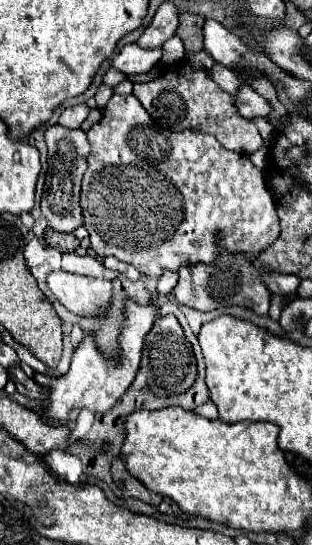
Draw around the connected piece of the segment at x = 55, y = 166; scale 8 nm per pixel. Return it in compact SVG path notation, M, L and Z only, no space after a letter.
M60 124L48 126L44 132L48 144L48 172L42 194L42 214L56 232L74 232L84 224L80 208L80 184L86 172L86 158L90 154L90 144L84 130L68 130Z

